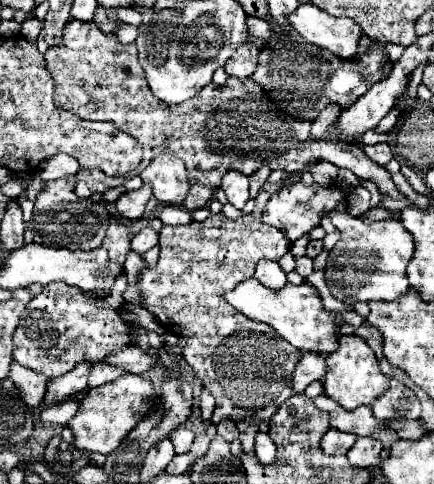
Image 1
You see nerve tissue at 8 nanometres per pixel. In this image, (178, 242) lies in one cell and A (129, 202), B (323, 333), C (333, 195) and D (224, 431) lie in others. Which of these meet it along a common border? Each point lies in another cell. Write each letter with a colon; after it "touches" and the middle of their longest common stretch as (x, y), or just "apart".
A: apart
B: touches (233, 305)
C: touches (277, 228)
D: touches (234, 423)

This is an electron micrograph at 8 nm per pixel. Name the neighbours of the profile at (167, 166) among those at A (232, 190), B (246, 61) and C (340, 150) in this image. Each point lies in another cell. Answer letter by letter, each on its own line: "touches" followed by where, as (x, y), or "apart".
A: apart
B: apart
C: touches (184, 165)

